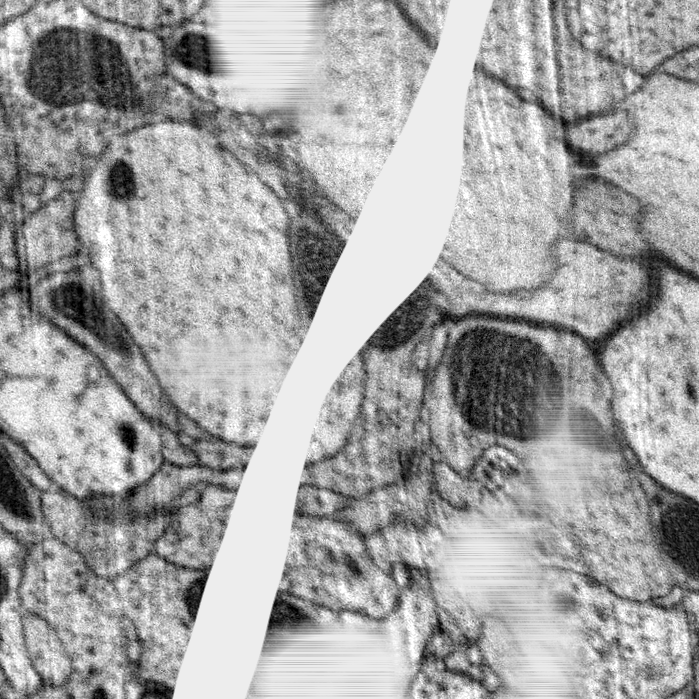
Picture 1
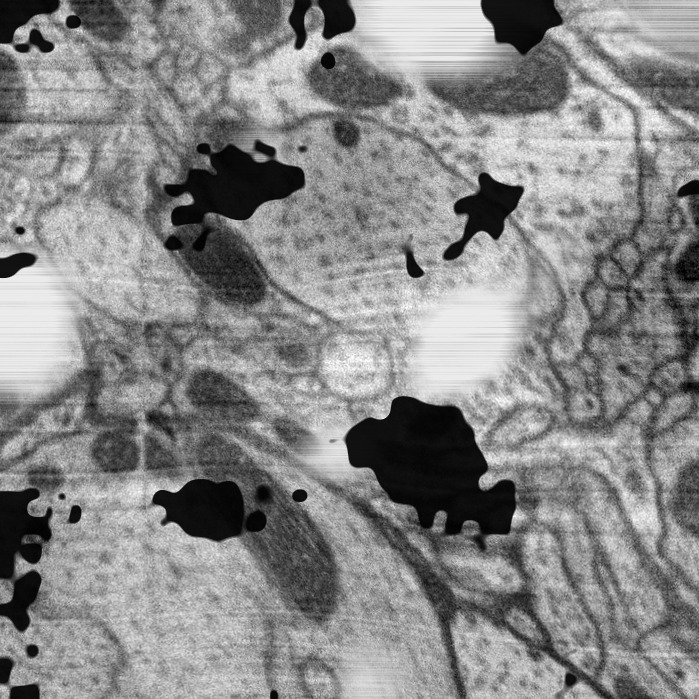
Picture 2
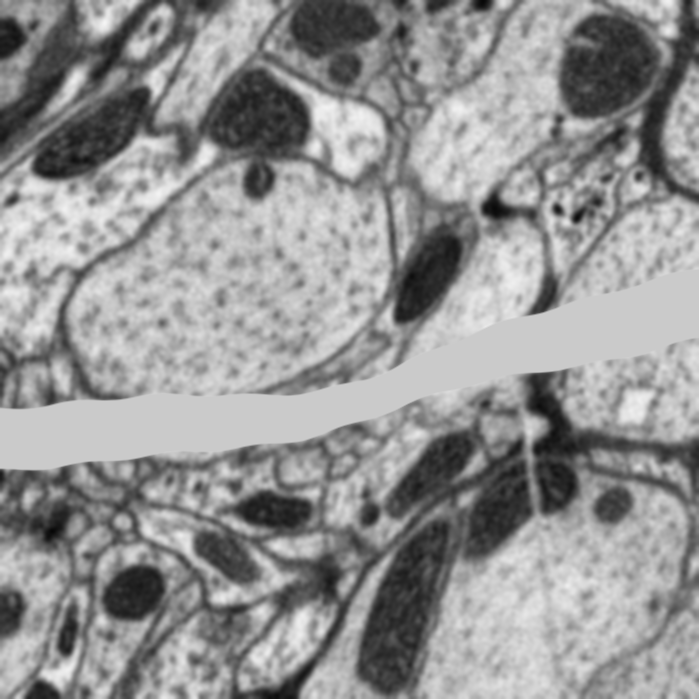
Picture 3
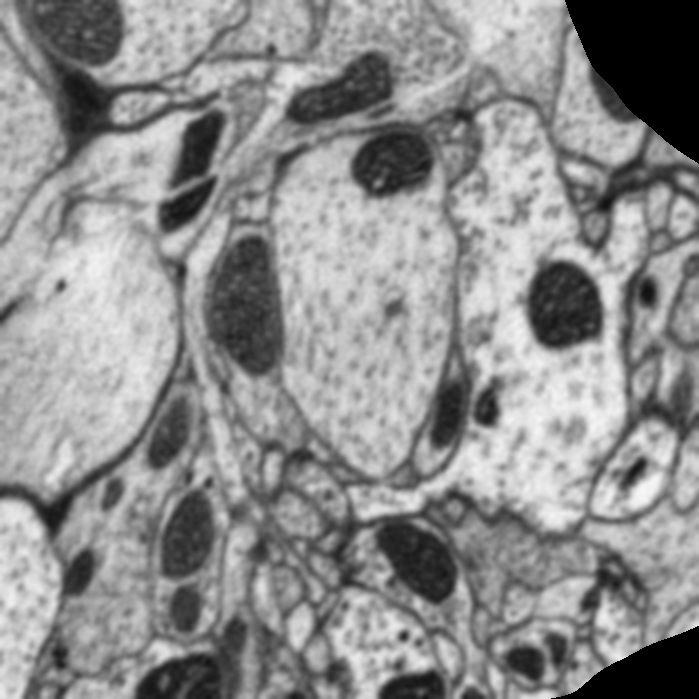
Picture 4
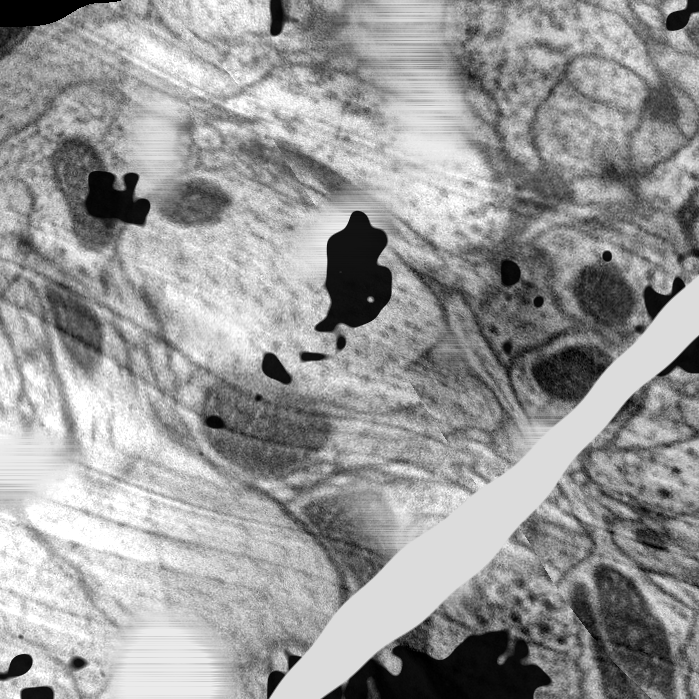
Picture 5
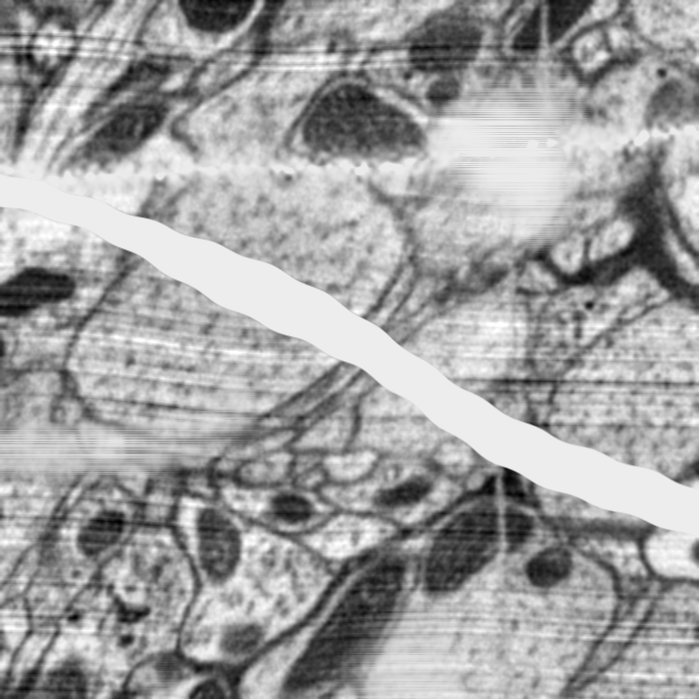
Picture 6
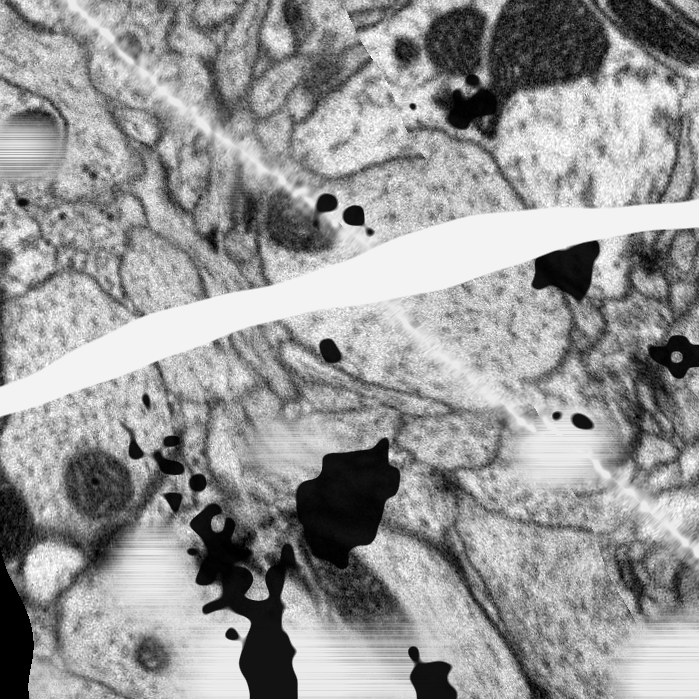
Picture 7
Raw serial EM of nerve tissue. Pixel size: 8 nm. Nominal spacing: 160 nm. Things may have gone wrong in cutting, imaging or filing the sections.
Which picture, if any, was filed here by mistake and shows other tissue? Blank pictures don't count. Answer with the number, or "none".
none

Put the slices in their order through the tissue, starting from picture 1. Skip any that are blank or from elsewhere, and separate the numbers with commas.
1, 5, 4, 7, 2, 3, 6

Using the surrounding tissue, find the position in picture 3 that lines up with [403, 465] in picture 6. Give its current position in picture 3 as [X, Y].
[422, 452]

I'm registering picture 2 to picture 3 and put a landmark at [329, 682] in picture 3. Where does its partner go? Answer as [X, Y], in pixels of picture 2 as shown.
[391, 598]

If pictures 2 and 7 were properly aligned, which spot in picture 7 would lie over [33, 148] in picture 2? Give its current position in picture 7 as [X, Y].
[124, 224]

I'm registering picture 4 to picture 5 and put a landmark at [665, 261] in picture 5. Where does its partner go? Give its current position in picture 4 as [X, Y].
[543, 604]

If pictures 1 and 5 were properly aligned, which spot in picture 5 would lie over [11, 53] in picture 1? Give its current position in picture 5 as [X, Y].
[51, 95]

